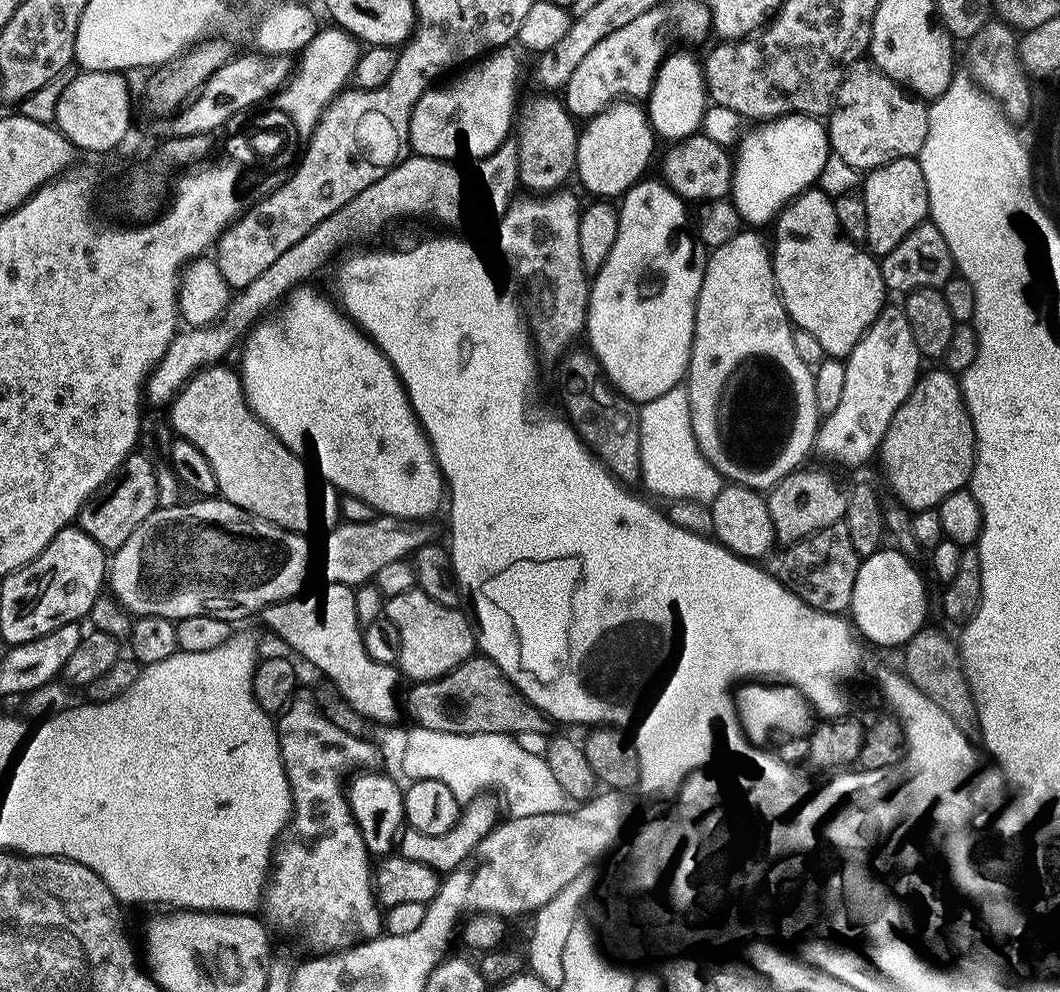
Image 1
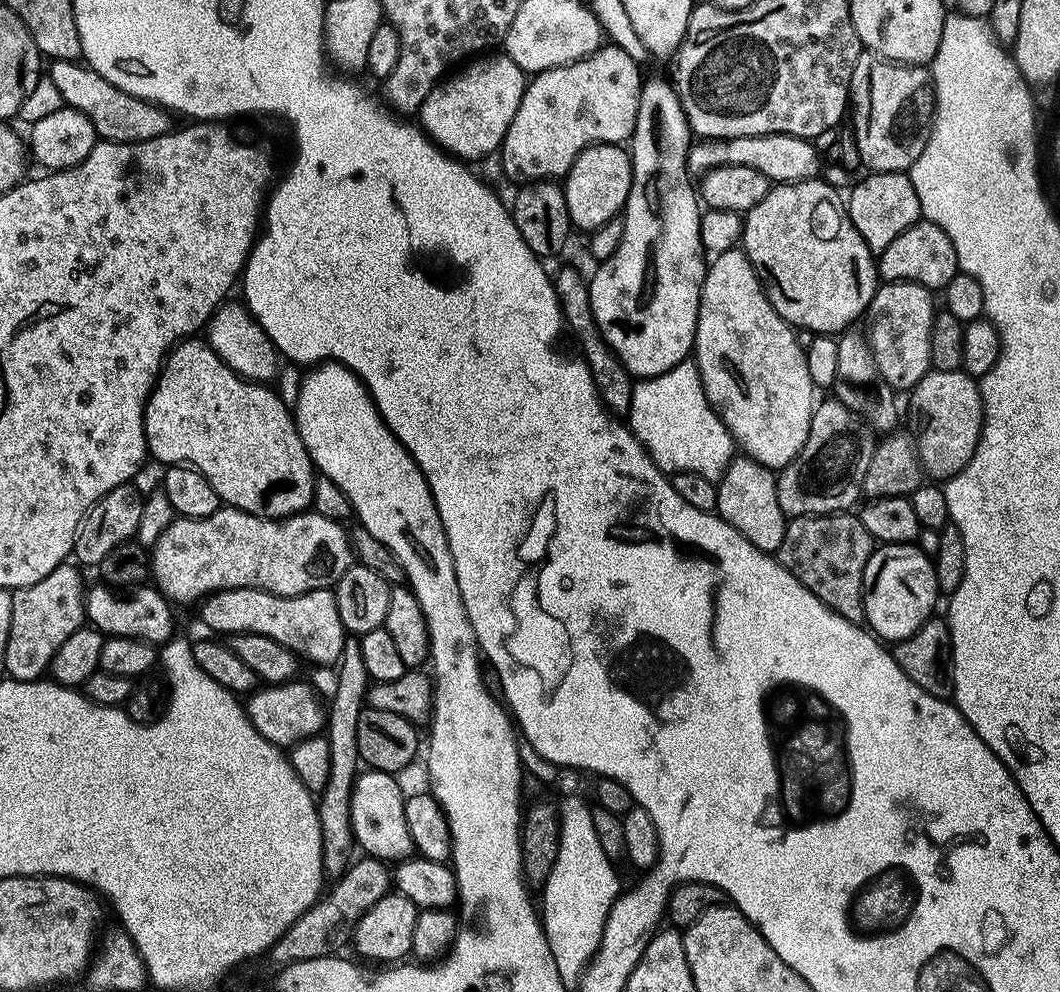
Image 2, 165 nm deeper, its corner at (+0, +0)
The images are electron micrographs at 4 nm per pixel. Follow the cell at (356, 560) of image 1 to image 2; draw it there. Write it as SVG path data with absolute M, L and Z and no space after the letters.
M222 506L217 512L210 514L210 518L176 518L173 521L173 524L165 526L164 533L156 540L156 545L150 548L150 576L155 587L159 588L160 593L176 606L192 603L195 605L197 602L211 596L213 592L225 592L231 588L257 588L263 592L273 592L279 596L301 596L319 588L332 588L340 581L342 574L346 574L346 570L351 568L354 563L352 541L345 525L338 520L322 518L322 514L311 510L305 510L298 516L290 516L283 520L266 520L263 516L252 516L250 513L237 508Z

